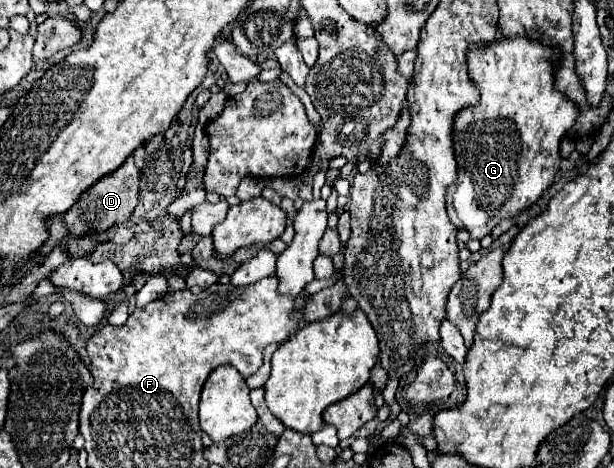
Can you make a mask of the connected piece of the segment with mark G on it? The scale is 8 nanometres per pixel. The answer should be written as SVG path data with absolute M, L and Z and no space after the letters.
M499 37L489 47L475 45L468 51L468 73L481 93L481 101L477 107L467 107L455 117L453 141L459 175L447 189L447 213L457 229L467 229L477 241L489 235L503 219L511 219L537 203L559 171L559 145L567 129L575 123L575 105L555 93L553 67L557 59L559 49L545 47L529 37Z

